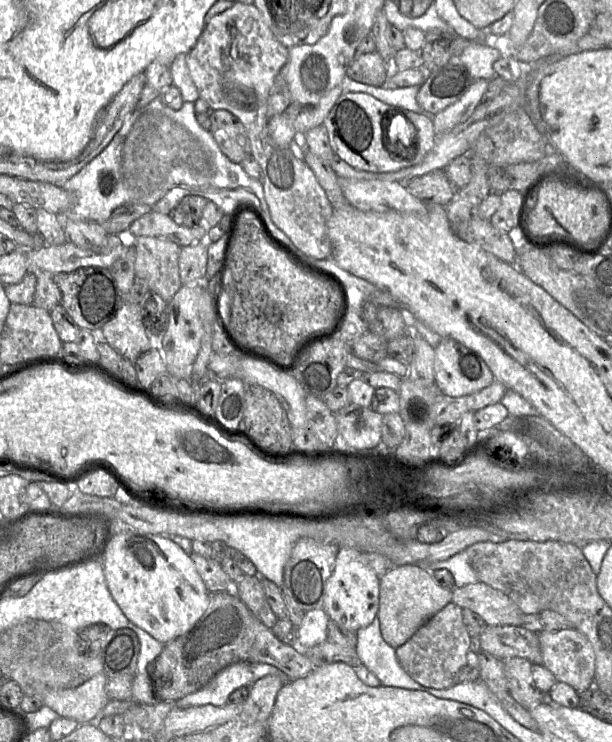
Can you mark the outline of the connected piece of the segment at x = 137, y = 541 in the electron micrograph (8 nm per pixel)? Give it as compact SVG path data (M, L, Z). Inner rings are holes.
M139 532L112 533L102 562L109 591L123 613L164 645L191 630L208 607L210 592L194 562L169 537Z

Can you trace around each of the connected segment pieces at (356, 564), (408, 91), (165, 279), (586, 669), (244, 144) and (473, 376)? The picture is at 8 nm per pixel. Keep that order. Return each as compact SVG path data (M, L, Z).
M340 547L333 571L324 587L323 609L330 620L339 626L357 632L369 625L377 616L379 608L379 576L359 561L361 553L354 548Z
M346 81L338 87L345 91L362 92L399 110L410 110L418 114L434 118L433 114L426 112L417 102L417 94L420 86L411 87L378 87L356 81Z
M140 236L133 243L136 248L136 277L145 280L152 292L169 303L182 287L178 264L181 247L169 240L149 236Z
M574 628L554 632L538 633L542 654L542 665L555 677L556 682L563 682L580 693L595 684L595 654L590 642Z
M225 109L212 110L209 119L209 132L220 150L231 161L241 163L250 154L249 139L243 124Z
M441 338L435 348L434 373L440 391L452 397L472 394L495 381L480 355L452 338Z

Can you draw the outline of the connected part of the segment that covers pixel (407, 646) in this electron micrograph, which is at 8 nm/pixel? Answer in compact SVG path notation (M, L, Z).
M449 602L421 626L406 643L396 648L395 653L401 667L415 682L427 688L447 689L457 684L458 673L467 663L466 657L473 648L473 640L463 623L462 608Z

